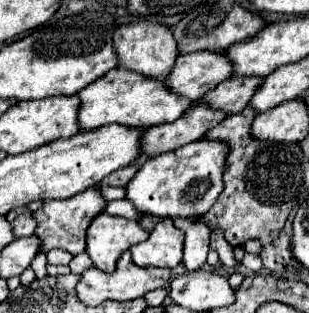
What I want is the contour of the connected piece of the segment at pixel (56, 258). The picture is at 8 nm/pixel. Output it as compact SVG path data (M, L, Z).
M52 249L46 255L48 255L50 265L68 265L72 261L72 255L68 251L62 251L62 249Z

